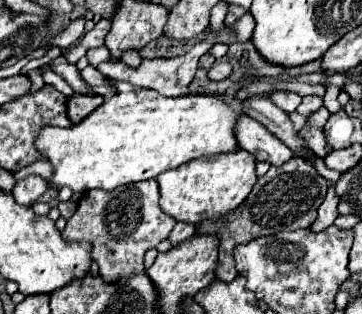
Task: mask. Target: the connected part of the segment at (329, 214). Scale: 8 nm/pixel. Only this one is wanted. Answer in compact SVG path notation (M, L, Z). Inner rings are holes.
M328 182L326 200L324 200L322 206L318 208L318 218L316 218L316 222L314 222L310 228L312 228L314 232L322 232L324 228L332 226L336 218L338 218L338 194L334 192L334 182Z

